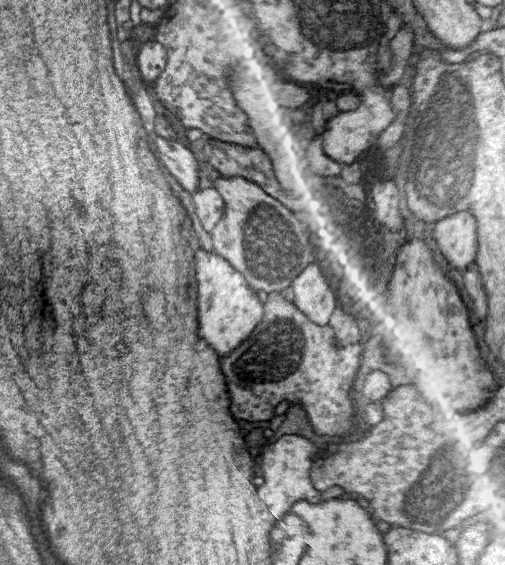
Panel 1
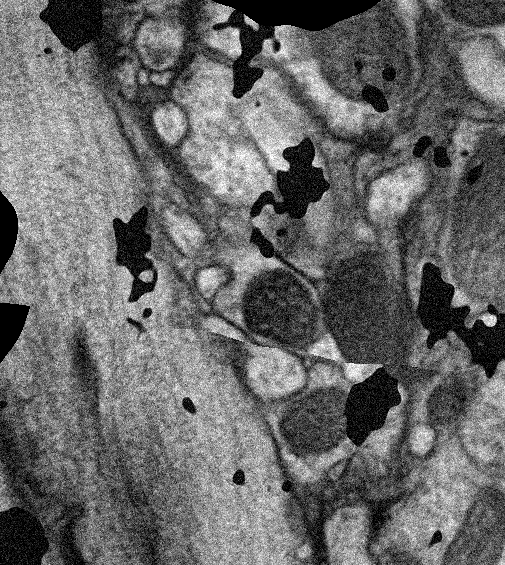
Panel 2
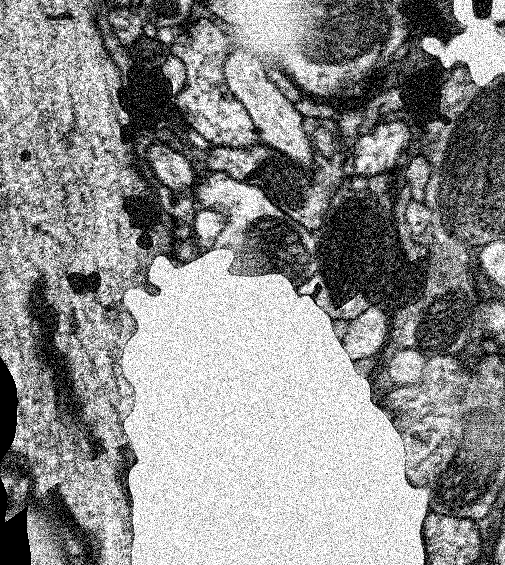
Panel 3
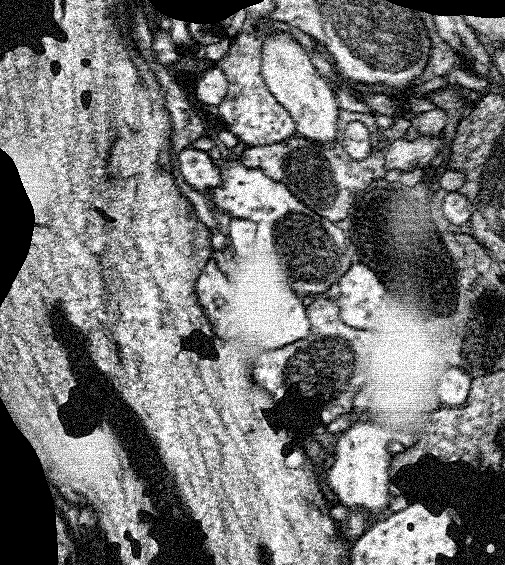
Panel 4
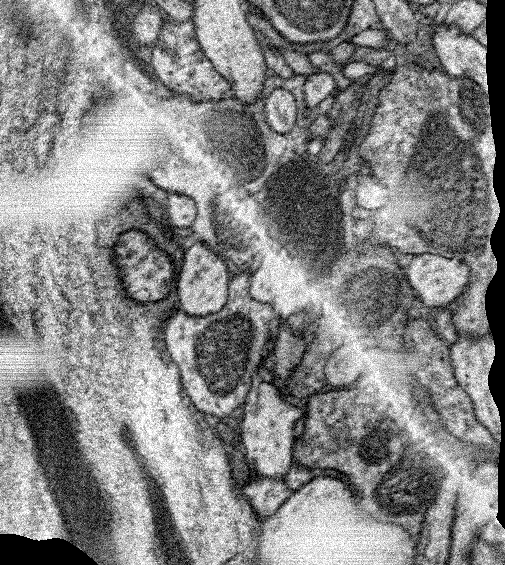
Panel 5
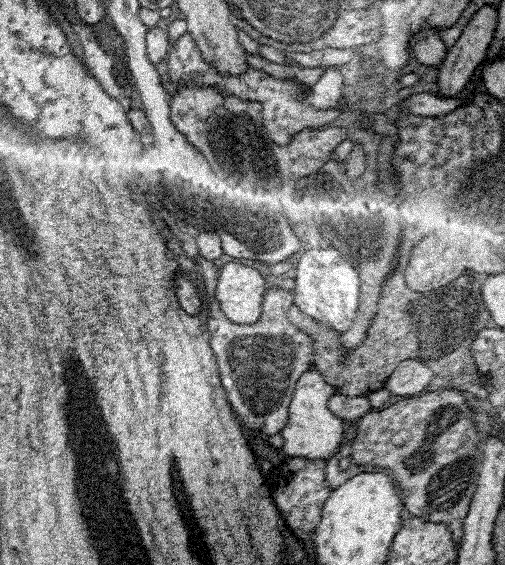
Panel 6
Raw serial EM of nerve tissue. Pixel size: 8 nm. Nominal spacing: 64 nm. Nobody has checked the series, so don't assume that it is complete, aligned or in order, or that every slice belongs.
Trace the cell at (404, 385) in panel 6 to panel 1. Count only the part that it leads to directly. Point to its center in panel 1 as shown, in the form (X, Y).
(378, 385)

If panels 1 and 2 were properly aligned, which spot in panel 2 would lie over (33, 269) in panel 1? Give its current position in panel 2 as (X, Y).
(66, 324)

